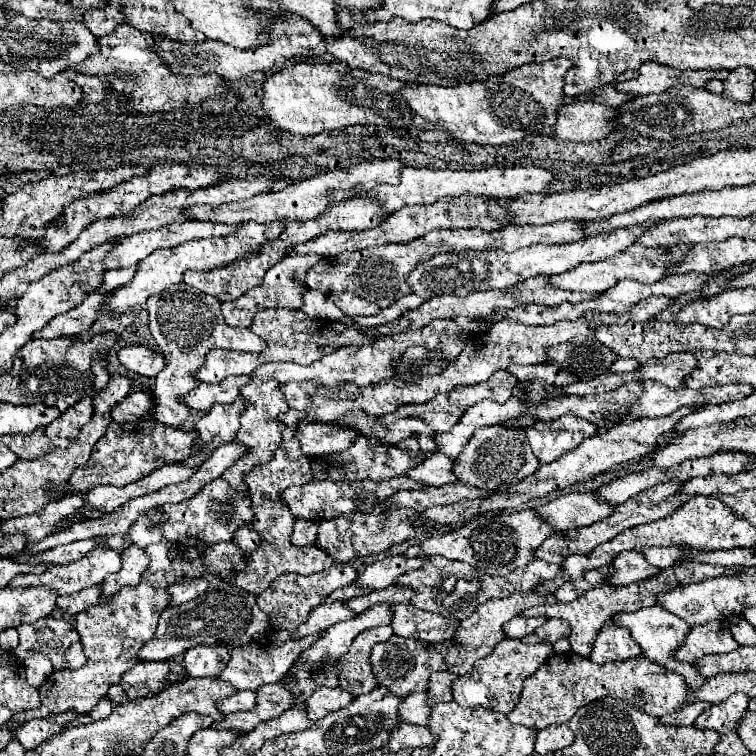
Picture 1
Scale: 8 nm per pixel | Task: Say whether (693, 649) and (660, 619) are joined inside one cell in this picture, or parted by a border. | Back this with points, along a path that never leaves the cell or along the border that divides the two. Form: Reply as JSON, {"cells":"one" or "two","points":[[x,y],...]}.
{"cells":"two","points":[[692,626],[690,634],[687,635],[686,643],[682,647],[679,647],[678,651],[675,651],[674,658],[682,662],[694,662]]}

